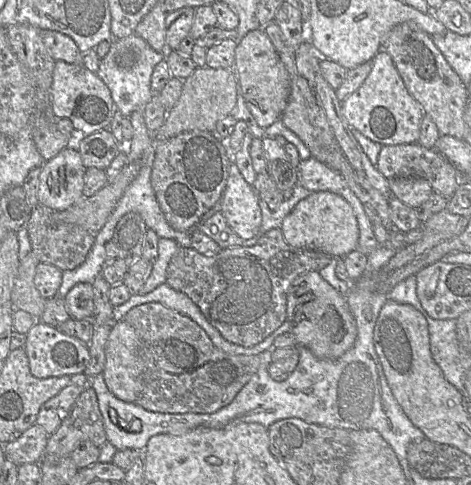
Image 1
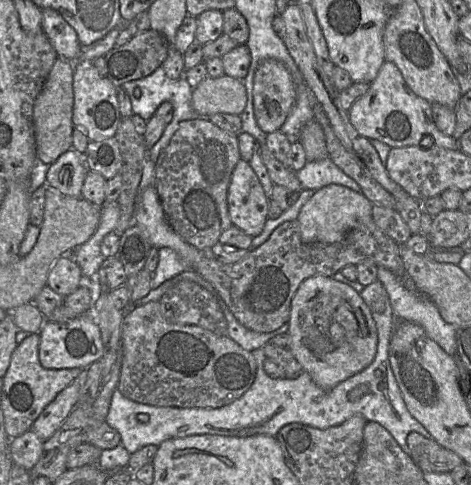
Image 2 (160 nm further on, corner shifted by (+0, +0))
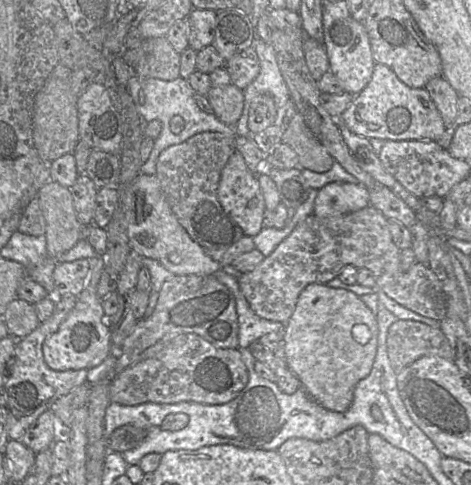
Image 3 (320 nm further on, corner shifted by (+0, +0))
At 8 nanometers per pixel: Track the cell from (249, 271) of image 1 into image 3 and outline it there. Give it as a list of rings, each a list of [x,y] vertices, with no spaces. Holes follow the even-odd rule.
[[[368,205],[367,207],[360,209],[355,212],[346,213],[339,216],[334,217],[317,217],[313,214],[307,216],[303,221],[301,221],[293,231],[287,236],[275,249],[274,251],[266,256],[264,260],[252,271],[243,273],[240,275],[238,279],[239,287],[246,298],[246,300],[249,303],[250,308],[261,318],[280,322],[283,324],[286,324],[288,319],[291,317],[293,311],[295,310],[295,306],[298,300],[298,297],[302,290],[309,284],[312,283],[318,283],[318,284],[326,284],[332,279],[336,278],[339,273],[341,272],[342,268],[346,265],[352,265],[359,268],[366,268],[369,269],[376,280],[376,287],[380,290],[382,290],[387,296],[389,296],[391,299],[395,300],[400,305],[404,306],[407,309],[412,310],[413,312],[420,314],[422,316],[441,321],[446,317],[447,314],[447,296],[443,291],[443,285],[442,281],[438,278],[438,276],[429,268],[428,265],[416,262],[413,264],[407,271],[402,271],[400,267],[400,249],[395,245],[395,243],[392,240],[391,233],[389,231],[388,227],[388,219],[376,208],[374,208],[372,205]]]

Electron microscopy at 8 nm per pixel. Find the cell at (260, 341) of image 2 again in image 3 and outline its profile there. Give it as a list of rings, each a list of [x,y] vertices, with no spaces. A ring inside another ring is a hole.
[[[217,270],[213,275],[226,285],[235,297],[239,324],[238,346],[240,348],[248,348],[251,343],[258,341],[265,334],[284,330],[285,324],[261,318],[250,308],[236,277],[223,270]]]

